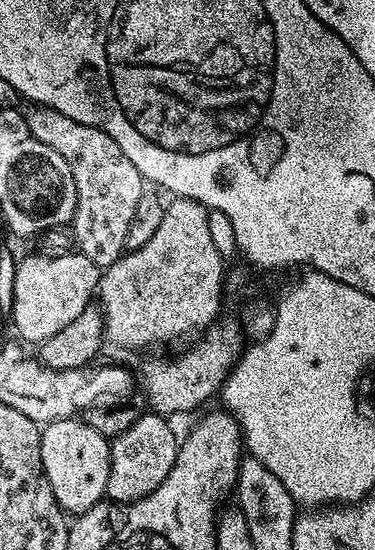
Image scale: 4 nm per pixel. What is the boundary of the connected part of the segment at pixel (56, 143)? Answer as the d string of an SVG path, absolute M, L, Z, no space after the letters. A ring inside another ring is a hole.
M48 107L30 109L33 110L26 112L24 119L31 135L35 135L39 143L47 143L47 147L59 151L59 155L67 159L71 175L75 175L77 206L71 232L76 252L91 259L91 263L104 271L127 252L127 231L131 228L131 218L139 199L147 192L147 182L139 167L123 155L119 143L115 143L107 131L99 131L99 127L87 123L75 123L75 119L67 119L67 115Z

